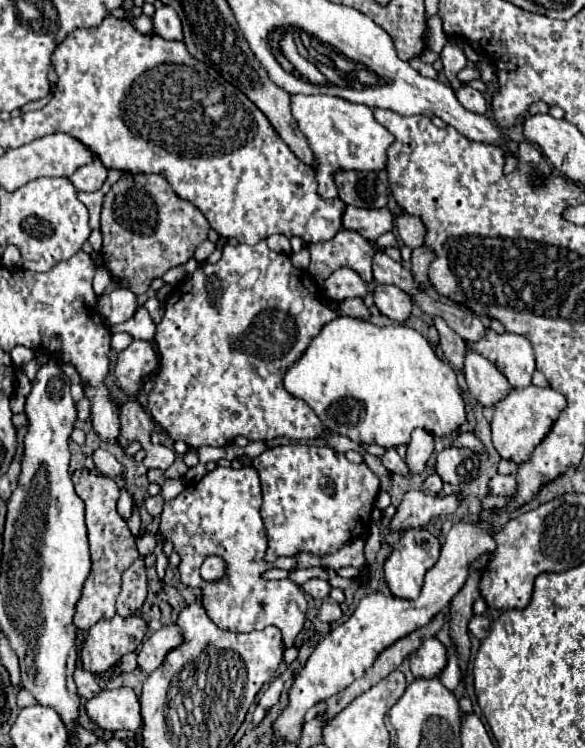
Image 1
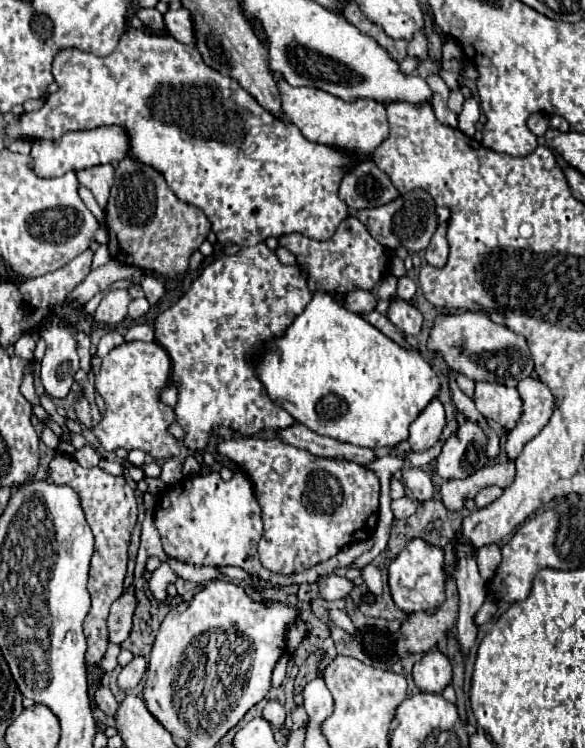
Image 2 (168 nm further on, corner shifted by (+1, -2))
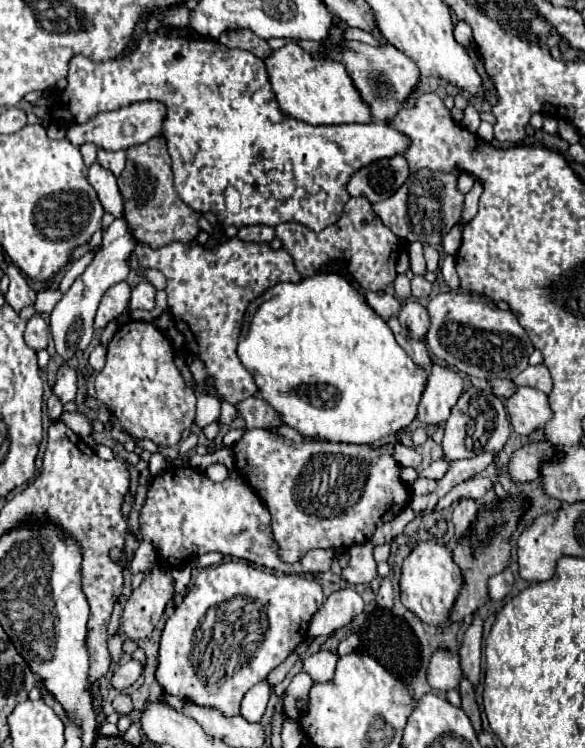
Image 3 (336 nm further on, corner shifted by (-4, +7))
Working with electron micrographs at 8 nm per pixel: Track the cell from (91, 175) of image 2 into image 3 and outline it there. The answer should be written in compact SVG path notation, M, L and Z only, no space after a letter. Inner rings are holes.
M100 148L100 150L98 150L96 162L102 164L104 168L108 168L110 172L114 172L116 176L120 176L120 172L124 170L124 164L126 164L126 150L120 150L120 152L108 152L108 150Z

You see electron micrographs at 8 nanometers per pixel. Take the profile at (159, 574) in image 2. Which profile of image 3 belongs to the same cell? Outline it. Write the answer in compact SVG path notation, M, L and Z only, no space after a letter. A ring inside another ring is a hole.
M156 564L140 588L136 588L124 604L122 632L130 640L142 640L156 628L164 606L174 596L174 580L166 566Z

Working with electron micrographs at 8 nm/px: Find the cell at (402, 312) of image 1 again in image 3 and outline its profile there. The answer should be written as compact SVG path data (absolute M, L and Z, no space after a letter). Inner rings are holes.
M408 300L404 306L402 306L402 312L398 316L400 324L410 332L410 336L414 340L424 340L424 336L428 334L428 328L430 328L430 318L428 318L428 312L426 308L416 302L416 300Z

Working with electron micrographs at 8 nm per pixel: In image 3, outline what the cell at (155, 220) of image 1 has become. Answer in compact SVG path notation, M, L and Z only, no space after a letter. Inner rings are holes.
M154 136L144 144L128 148L126 168L118 176L118 186L124 196L124 218L128 220L128 226L138 242L150 244L152 248L160 248L174 240L188 244L196 238L200 230L200 214L186 206L174 192L170 154L166 148L166 140L162 136Z

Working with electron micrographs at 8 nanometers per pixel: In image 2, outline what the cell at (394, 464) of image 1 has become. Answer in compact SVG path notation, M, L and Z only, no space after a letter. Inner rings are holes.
M411 467L411 469L401 469L401 473L403 473L405 487L413 493L413 497L417 501L429 501L429 499L433 499L433 495L435 495L433 483L431 483L431 477L423 469Z

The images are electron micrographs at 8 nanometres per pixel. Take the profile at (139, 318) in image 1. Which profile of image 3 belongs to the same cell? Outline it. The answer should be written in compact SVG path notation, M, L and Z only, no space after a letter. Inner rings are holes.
M140 282L136 288L132 288L132 298L130 298L130 310L152 310L154 308L154 296L156 288L150 282Z

